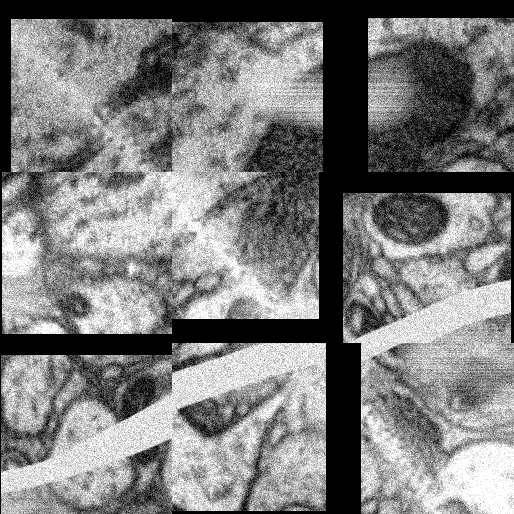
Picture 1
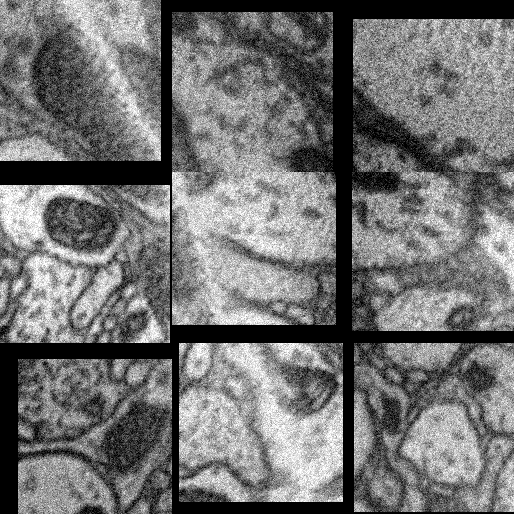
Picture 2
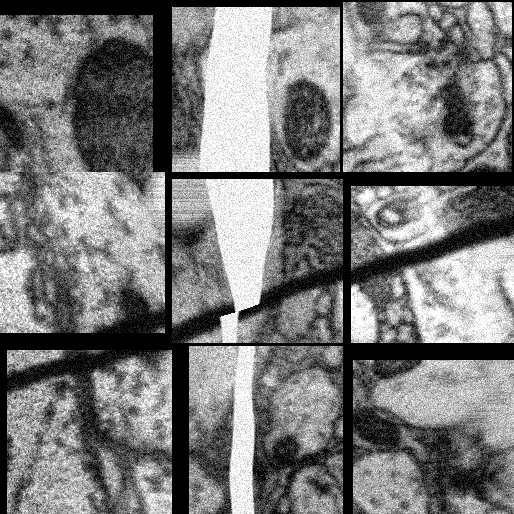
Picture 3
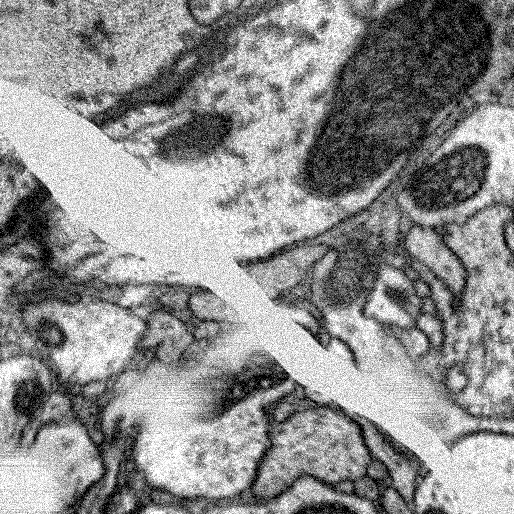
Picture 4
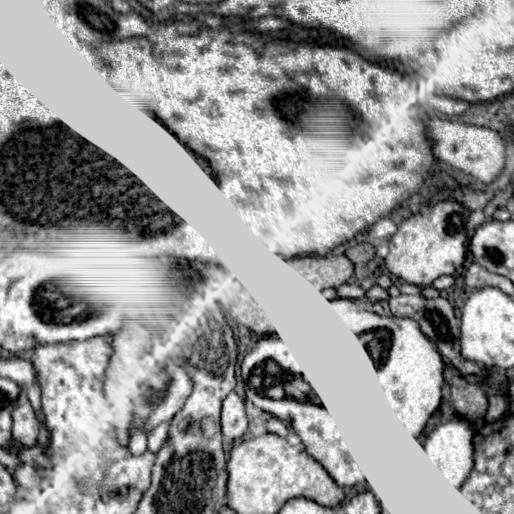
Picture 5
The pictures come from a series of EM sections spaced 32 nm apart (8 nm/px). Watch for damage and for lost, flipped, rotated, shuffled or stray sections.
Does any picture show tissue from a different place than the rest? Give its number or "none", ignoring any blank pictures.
none

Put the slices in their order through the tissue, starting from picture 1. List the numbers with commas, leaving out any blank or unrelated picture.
1, 3, 5, 2, 4

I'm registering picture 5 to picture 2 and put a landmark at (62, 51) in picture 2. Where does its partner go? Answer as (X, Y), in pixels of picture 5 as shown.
(6, 167)

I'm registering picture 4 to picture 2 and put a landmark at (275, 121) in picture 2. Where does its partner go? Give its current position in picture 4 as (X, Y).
(238, 90)

